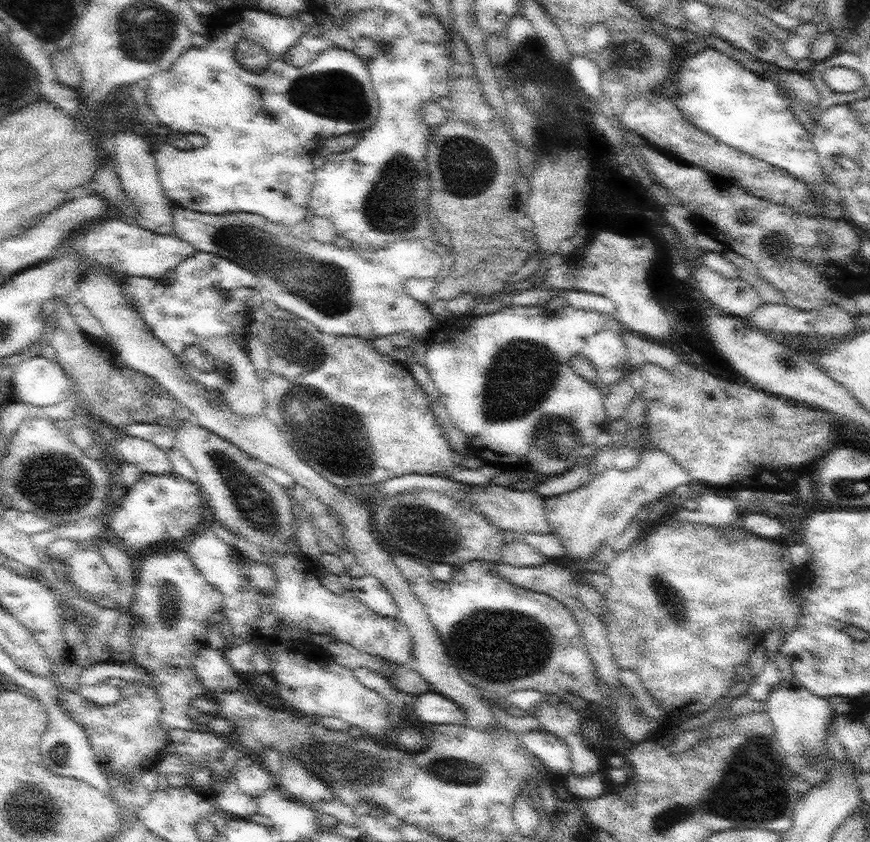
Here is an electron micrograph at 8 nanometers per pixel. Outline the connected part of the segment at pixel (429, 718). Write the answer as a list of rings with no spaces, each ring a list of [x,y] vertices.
[[[426,692],[420,694],[416,705],[411,710],[415,713],[415,720],[426,724],[464,724],[467,715],[454,701],[440,693]]]

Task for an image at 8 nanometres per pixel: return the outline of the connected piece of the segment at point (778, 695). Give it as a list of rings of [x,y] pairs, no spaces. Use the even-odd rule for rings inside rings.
[[[794,678],[781,679],[780,684],[775,686],[766,700],[776,738],[781,746],[784,762],[793,774],[798,774],[802,780],[810,782],[811,786],[820,786],[828,778],[828,770],[835,760],[828,753],[828,727],[835,716],[834,708],[828,698],[812,694],[806,687],[799,684]]]

